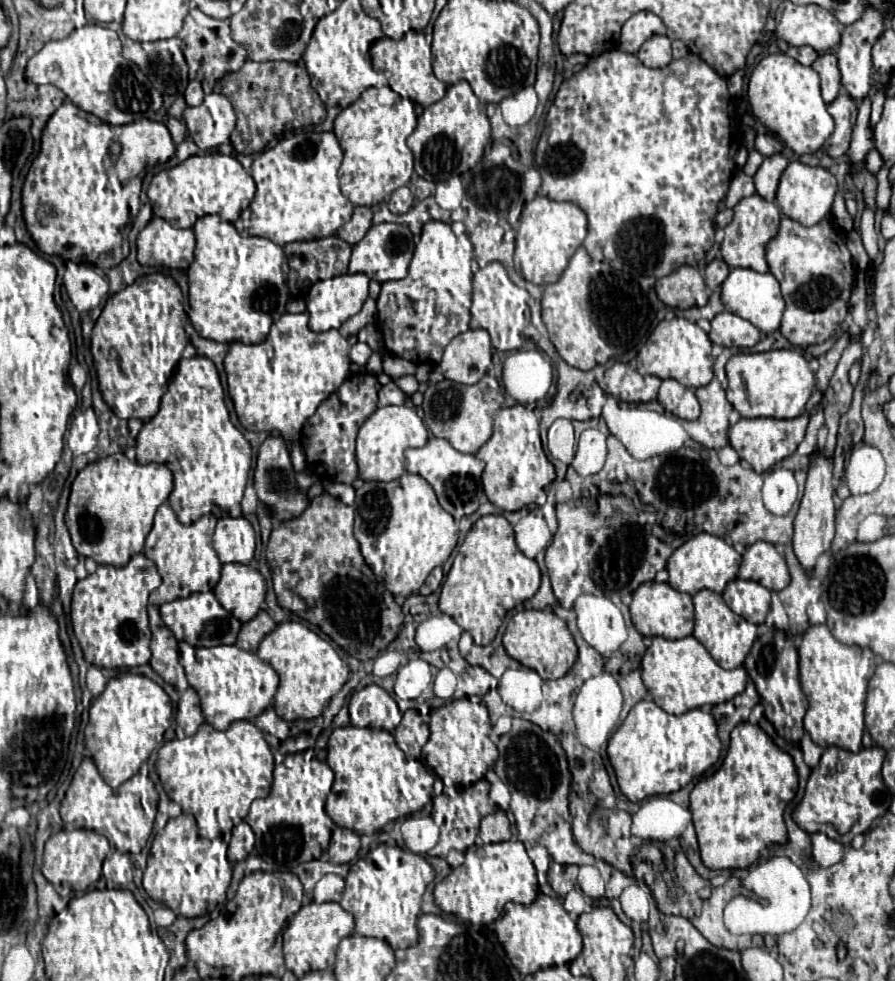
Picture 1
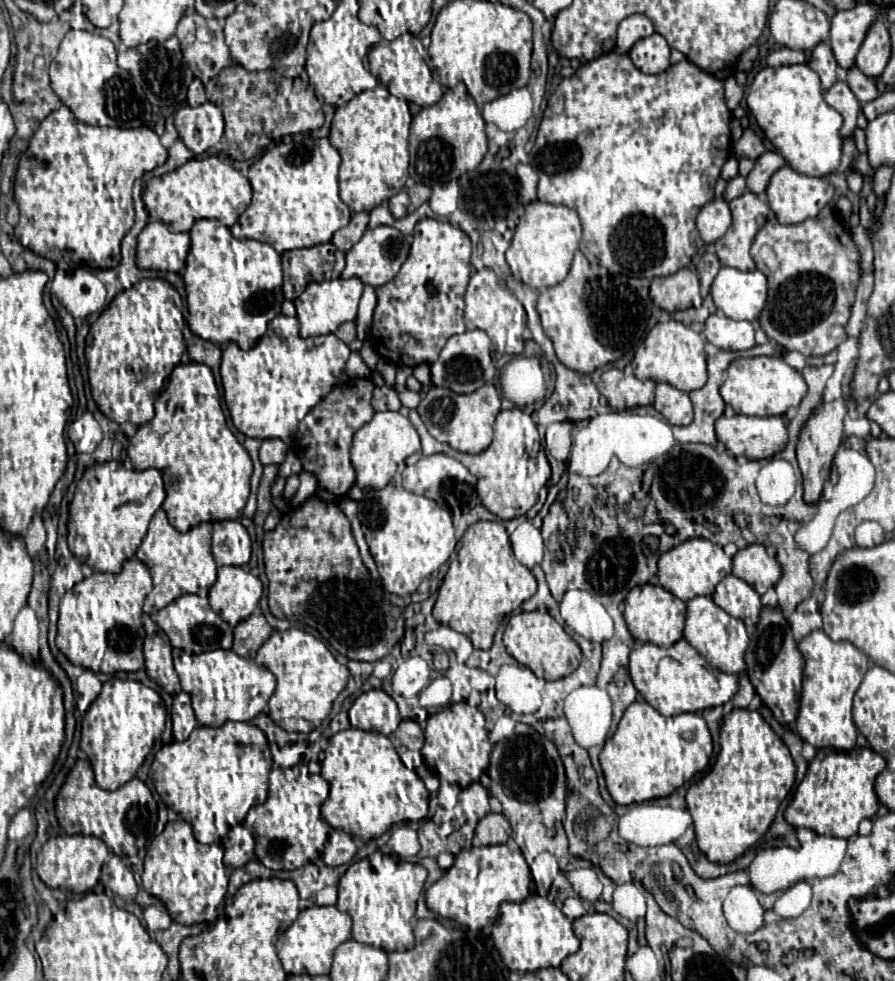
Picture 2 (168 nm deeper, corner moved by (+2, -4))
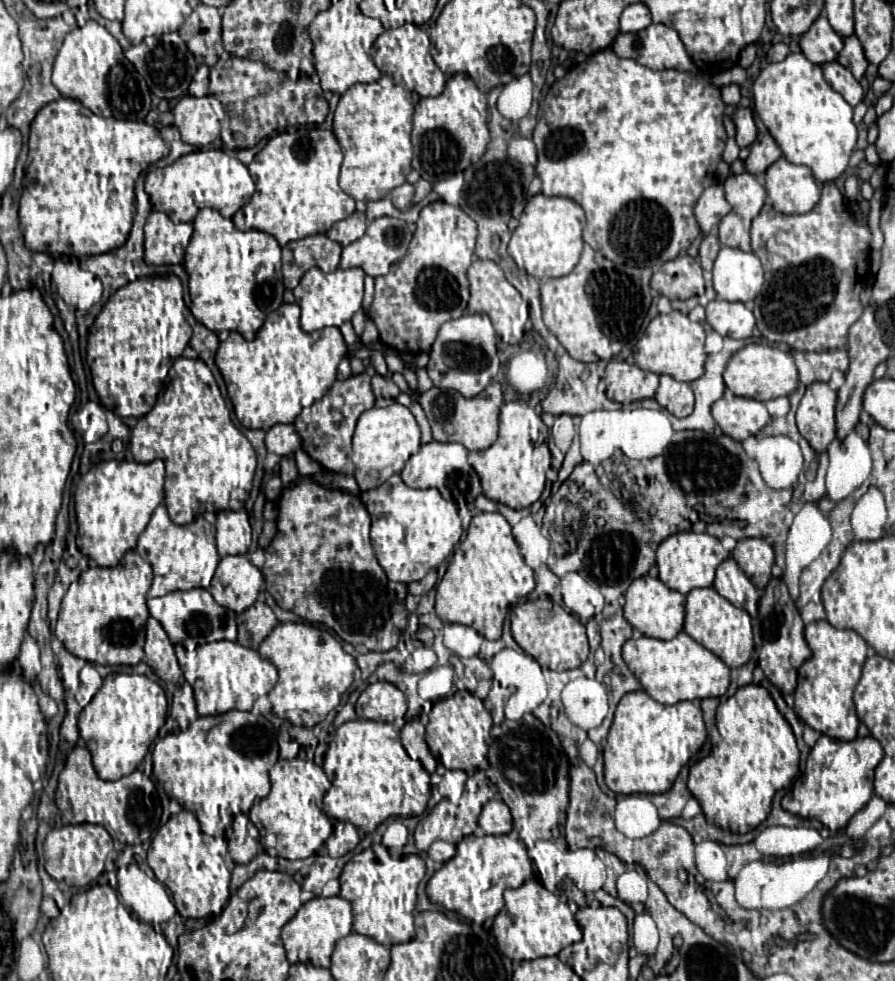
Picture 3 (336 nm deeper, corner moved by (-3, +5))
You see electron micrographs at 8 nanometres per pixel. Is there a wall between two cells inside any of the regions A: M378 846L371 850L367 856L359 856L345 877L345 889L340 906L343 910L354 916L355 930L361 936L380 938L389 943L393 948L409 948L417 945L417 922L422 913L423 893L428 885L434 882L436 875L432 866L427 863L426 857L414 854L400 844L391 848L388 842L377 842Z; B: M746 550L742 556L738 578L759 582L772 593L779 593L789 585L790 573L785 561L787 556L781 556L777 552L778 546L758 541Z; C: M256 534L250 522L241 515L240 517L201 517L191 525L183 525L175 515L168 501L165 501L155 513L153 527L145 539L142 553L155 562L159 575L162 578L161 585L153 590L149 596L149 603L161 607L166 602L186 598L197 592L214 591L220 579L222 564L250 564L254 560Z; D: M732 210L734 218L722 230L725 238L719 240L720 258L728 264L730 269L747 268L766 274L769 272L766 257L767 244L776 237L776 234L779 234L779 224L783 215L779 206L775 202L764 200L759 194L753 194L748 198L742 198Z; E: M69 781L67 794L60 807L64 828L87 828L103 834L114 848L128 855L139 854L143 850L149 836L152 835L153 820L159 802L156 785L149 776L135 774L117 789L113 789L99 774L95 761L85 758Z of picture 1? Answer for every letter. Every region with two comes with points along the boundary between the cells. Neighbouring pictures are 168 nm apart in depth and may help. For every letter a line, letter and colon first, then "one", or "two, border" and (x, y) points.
A: one
B: one
C: two, border (218, 517), (212, 533), (211, 545), (222, 563)
D: one
E: one

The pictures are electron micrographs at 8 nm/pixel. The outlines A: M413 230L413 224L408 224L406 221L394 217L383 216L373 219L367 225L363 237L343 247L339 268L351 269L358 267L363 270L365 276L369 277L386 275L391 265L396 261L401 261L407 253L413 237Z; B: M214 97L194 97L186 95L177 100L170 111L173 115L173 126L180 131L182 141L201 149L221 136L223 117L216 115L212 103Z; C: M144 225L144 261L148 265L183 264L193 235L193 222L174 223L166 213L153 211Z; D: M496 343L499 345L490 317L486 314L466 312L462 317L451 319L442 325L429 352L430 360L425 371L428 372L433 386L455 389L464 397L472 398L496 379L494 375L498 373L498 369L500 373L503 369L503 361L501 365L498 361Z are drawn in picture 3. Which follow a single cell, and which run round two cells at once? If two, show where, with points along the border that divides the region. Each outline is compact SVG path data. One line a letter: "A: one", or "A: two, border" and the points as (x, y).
A: one
B: one
C: one
D: one

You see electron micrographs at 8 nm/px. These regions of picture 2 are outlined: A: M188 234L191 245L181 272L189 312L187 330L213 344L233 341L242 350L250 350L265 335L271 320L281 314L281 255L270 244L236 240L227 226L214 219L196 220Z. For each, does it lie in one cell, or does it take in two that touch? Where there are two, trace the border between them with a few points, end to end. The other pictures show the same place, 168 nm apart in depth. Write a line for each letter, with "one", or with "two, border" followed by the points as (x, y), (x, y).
A: one

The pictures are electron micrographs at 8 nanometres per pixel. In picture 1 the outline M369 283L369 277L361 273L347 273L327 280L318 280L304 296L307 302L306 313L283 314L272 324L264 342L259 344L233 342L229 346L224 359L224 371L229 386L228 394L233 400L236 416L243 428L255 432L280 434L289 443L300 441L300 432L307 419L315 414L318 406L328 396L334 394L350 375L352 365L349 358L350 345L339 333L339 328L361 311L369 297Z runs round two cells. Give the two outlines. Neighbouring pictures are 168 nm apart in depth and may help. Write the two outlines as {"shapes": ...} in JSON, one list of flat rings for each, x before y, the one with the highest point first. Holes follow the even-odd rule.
{"shapes":[[[347,273,315,282,304,296,307,302,306,313,309,316,309,328,313,332,325,332,326,330,341,328,344,322,358,314,363,308,363,304,369,297,369,283,369,277,361,273]],[[285,313,271,326,269,335,259,344,233,342,224,359,228,394,235,405,239,422,246,430,280,434,286,441,300,441,302,426,311,418,318,406,328,396,334,394,350,375,352,362,349,358,348,340,339,333,339,329,313,332,308,326,308,313]]]}

